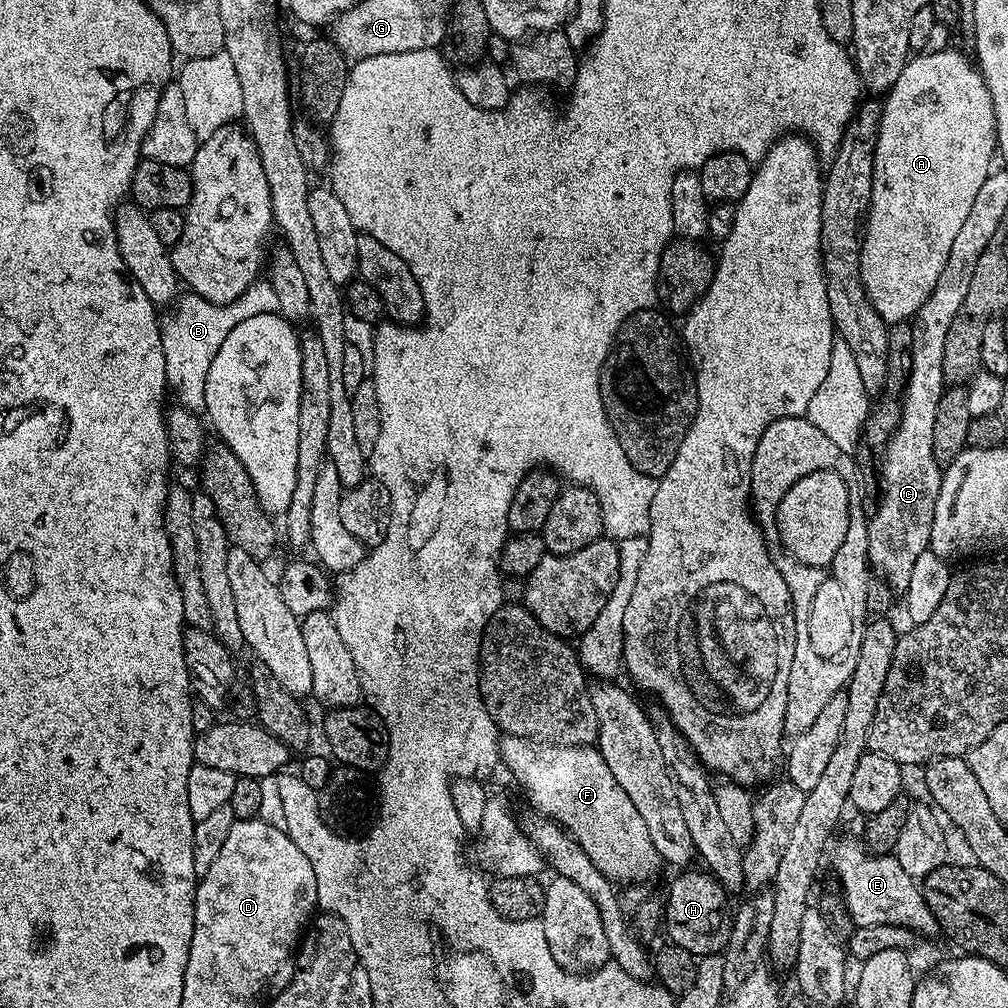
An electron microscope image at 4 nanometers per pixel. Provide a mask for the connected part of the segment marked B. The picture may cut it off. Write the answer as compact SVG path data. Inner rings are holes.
M257 279L241 296L232 304L212 304L206 298L195 294L181 295L175 301L172 313L163 317L160 333L162 334L162 354L166 354L166 378L171 395L176 395L175 403L181 408L200 414L206 406L206 374L210 374L210 362L214 362L214 354L222 346L226 334L238 326L238 322L246 322L246 318L254 318L254 314L274 314L279 312L278 294L274 294L274 286L270 286L267 279Z

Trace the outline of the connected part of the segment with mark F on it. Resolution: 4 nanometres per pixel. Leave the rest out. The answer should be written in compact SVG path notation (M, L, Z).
M501 735L500 759L503 767L508 767L509 774L524 787L529 802L536 807L533 809L555 820L586 850L590 862L602 870L606 879L620 886L648 882L662 868L642 814L634 810L634 802L626 798L626 790L614 782L614 774L610 774L610 766L606 766L599 747L541 746L517 736Z

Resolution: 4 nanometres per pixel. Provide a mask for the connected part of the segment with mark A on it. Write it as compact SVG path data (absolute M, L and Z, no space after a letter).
M925 51L916 54L904 65L898 82L882 100L880 129L874 150L872 171L872 201L868 211L868 225L862 242L862 286L889 325L908 322L930 298L950 249L958 234L974 197L988 173L993 171L992 156L997 155L996 119L990 90L979 67L960 52Z

